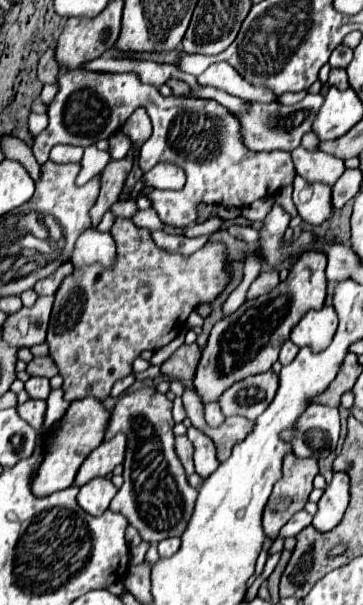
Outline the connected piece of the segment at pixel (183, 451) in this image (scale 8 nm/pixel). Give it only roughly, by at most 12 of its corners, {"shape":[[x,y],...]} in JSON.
{"shape":[[186,436],[174,442],[186,476],[194,474],[194,446]]}

